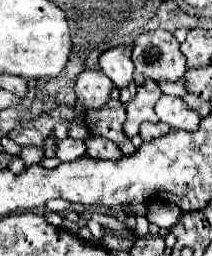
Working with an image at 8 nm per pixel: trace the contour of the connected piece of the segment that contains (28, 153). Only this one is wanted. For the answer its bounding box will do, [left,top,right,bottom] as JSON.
[18,146,43,167]

